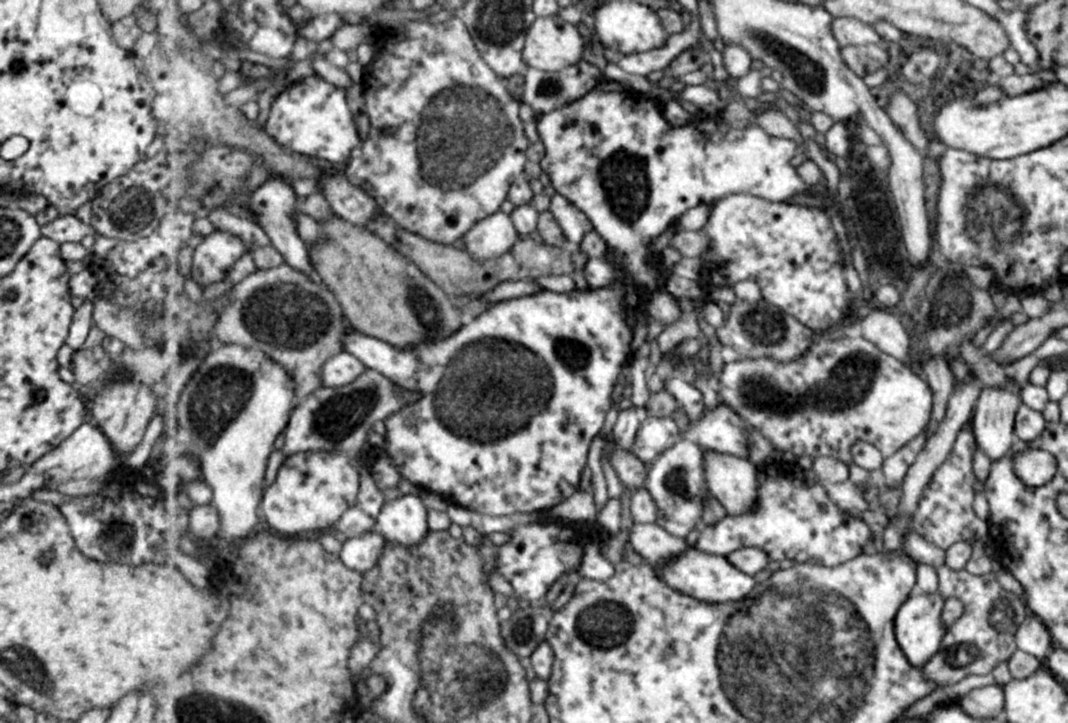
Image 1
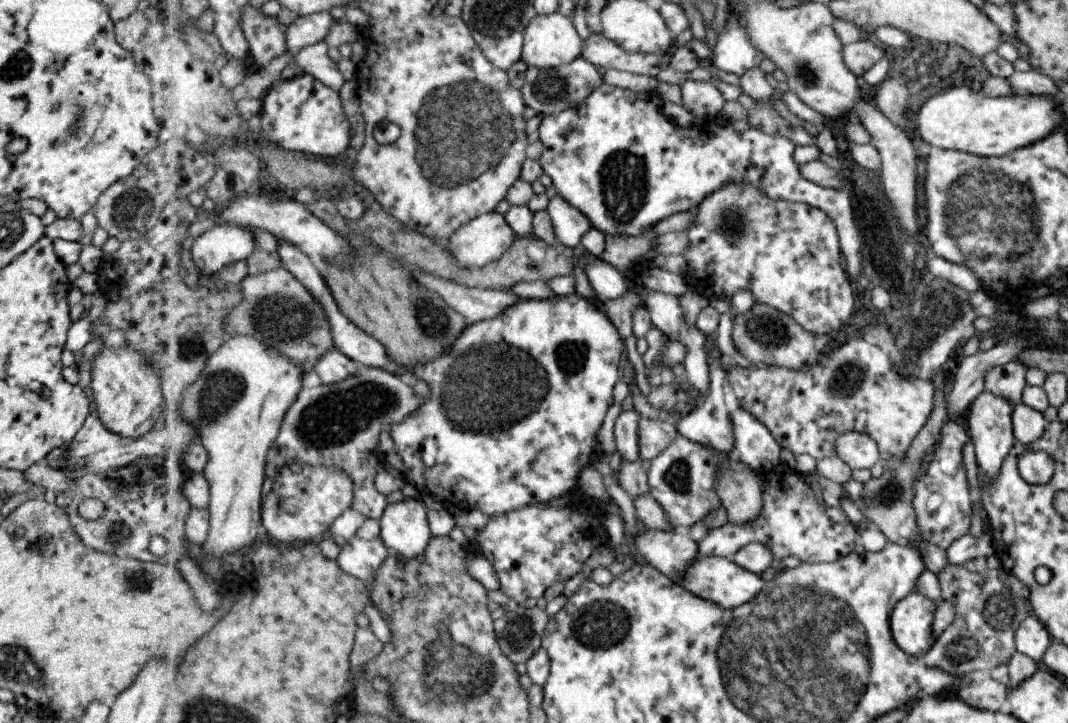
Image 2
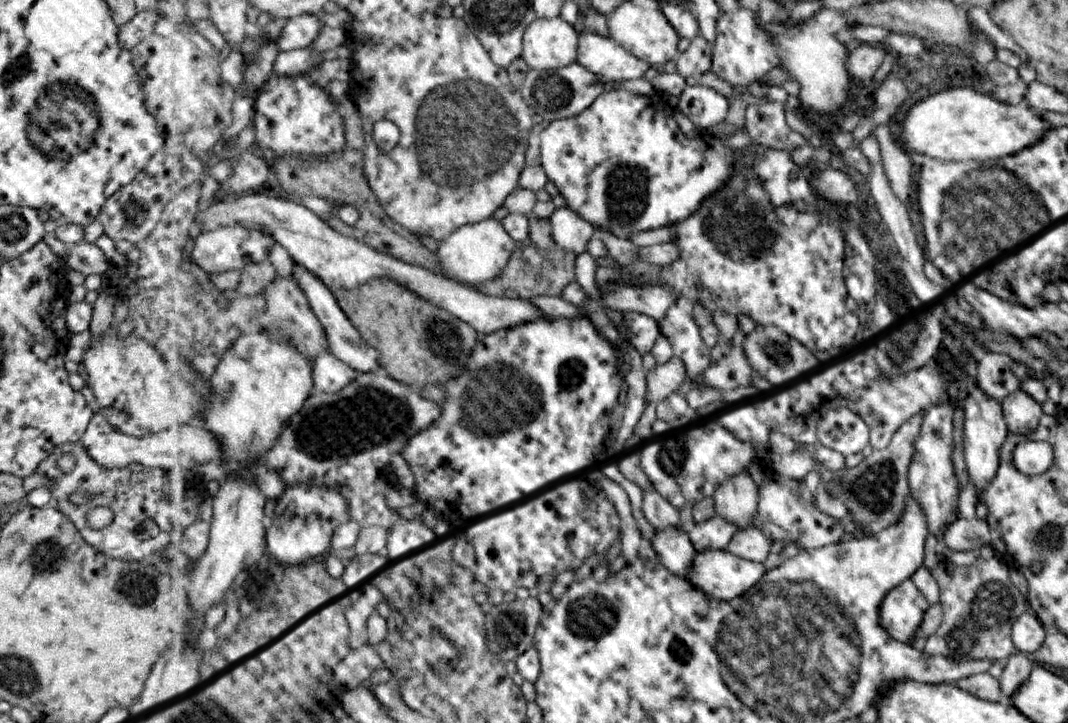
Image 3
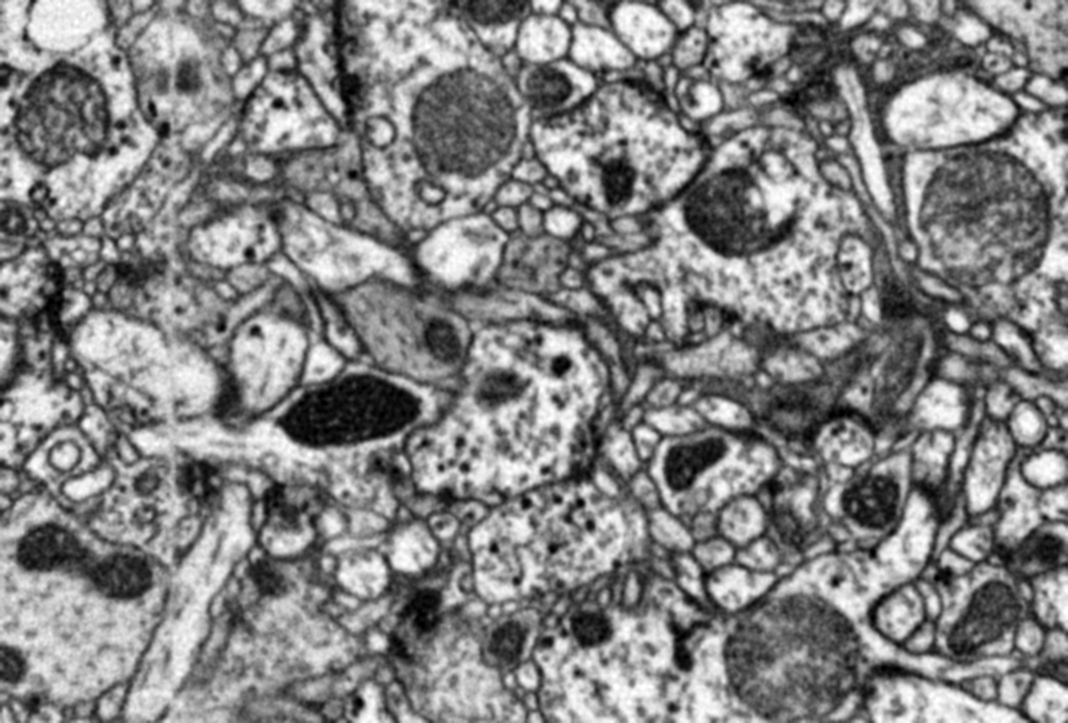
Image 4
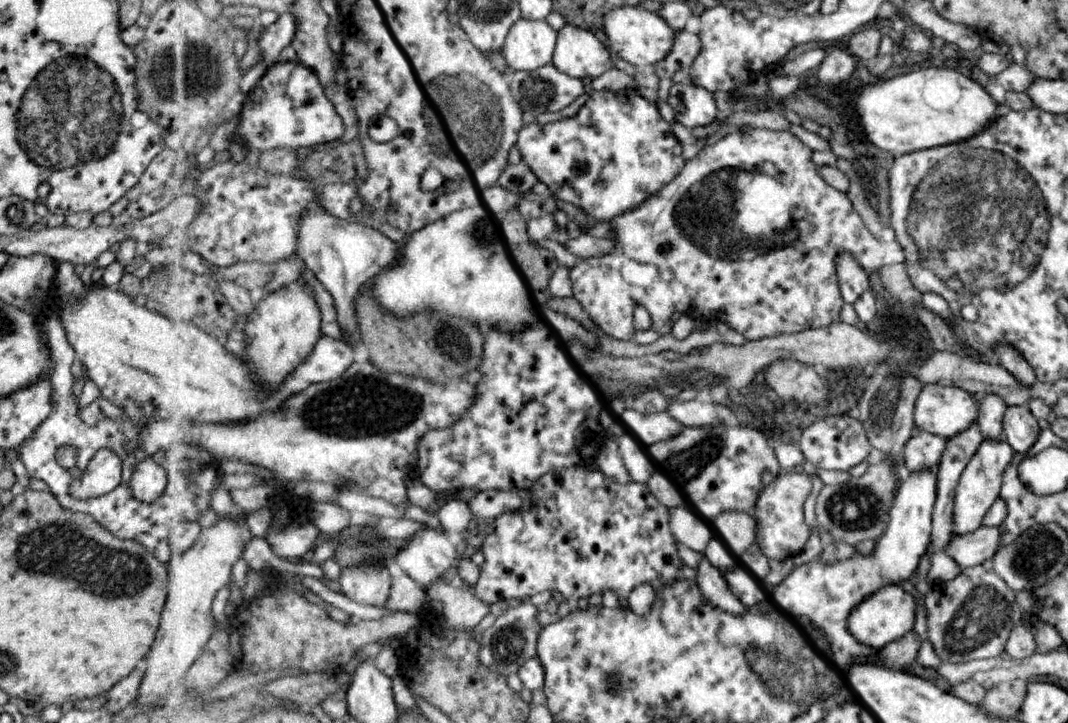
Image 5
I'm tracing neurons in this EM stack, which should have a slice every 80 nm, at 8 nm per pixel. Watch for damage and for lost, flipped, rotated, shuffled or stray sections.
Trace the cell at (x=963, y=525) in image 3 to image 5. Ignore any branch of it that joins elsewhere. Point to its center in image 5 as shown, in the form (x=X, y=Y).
(x=972, y=550)

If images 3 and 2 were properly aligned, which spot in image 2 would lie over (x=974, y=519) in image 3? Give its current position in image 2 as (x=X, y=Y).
(x=979, y=528)

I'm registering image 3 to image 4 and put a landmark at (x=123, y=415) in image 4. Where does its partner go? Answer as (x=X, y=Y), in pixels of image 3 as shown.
(x=127, y=422)

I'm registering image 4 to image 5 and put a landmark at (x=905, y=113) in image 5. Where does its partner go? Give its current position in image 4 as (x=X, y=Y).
(x=909, y=110)

